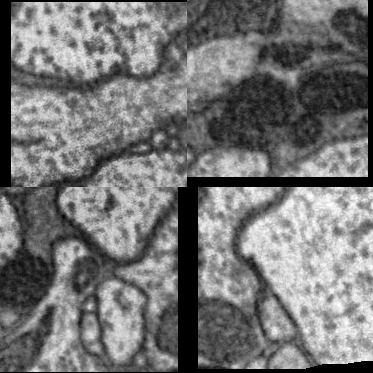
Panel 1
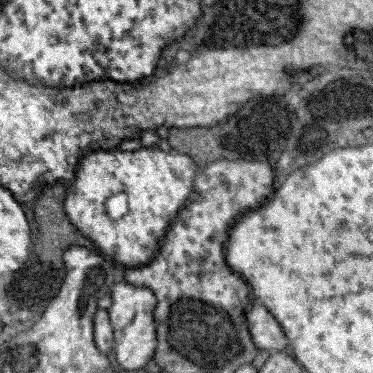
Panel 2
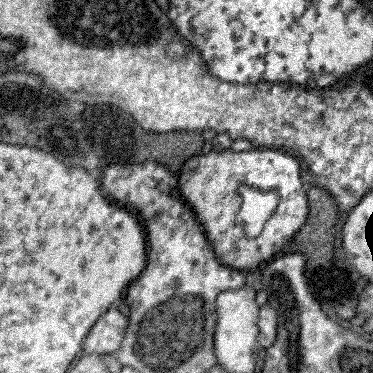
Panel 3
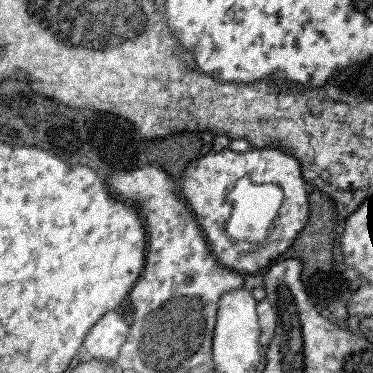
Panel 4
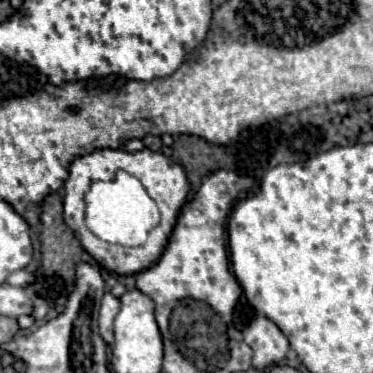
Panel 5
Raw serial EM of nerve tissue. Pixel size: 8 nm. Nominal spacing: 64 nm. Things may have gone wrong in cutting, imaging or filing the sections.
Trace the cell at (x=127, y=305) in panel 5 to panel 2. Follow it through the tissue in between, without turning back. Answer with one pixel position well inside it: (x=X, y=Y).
(x=132, y=315)

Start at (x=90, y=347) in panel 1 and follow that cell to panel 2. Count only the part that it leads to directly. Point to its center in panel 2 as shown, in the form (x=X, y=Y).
(x=104, y=337)

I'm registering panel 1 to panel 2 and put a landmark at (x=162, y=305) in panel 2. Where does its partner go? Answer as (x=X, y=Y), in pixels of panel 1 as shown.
(x=153, y=304)

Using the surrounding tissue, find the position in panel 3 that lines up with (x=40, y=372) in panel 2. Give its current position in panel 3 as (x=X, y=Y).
(x=332, y=372)

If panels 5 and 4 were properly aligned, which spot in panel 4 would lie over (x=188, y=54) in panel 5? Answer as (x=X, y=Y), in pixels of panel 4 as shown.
(x=184, y=54)

